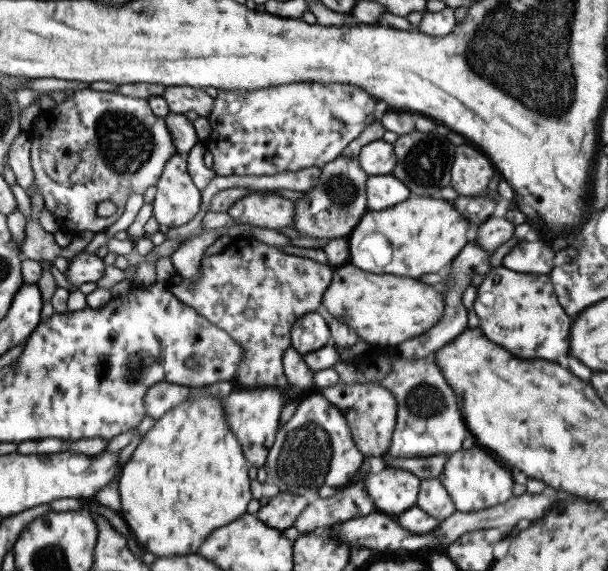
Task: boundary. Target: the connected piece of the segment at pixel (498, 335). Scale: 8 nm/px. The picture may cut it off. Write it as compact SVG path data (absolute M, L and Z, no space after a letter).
M502 266L492 268L483 275L483 280L476 287L471 310L478 317L478 327L483 335L513 357L555 362L559 355L565 355L569 351L569 327L572 319L561 309L548 274L517 273Z

